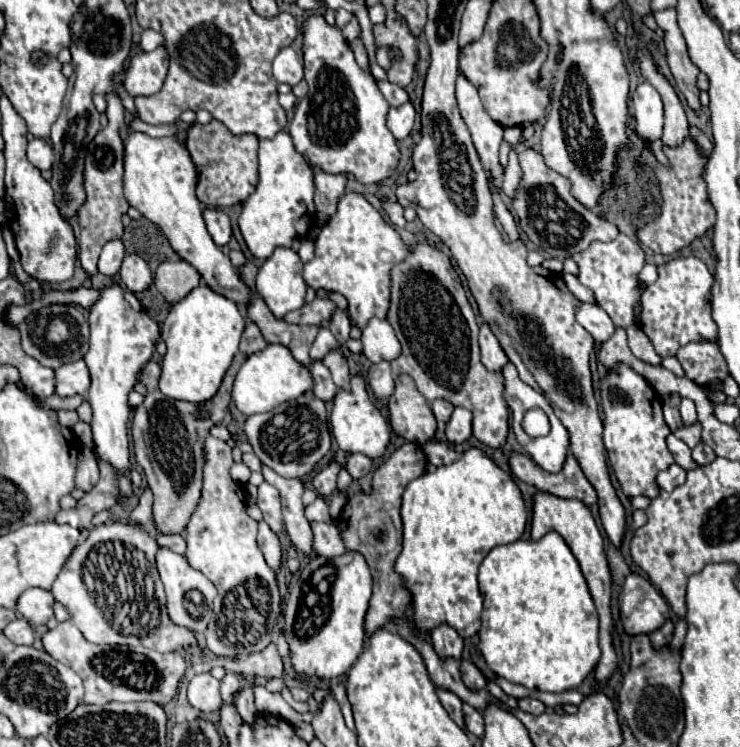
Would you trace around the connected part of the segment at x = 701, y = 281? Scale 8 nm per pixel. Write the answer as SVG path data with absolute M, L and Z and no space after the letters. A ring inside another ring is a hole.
M694 256L676 258L658 266L658 280L644 288L640 328L650 338L658 356L676 356L678 348L688 342L716 340L718 328L710 316L710 284L714 276L706 264Z

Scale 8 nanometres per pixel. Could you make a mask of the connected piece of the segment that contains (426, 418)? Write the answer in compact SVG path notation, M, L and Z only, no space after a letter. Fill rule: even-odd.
M402 374L396 378L396 390L388 400L388 410L390 424L398 436L418 446L424 446L434 438L436 420L432 408L410 376Z

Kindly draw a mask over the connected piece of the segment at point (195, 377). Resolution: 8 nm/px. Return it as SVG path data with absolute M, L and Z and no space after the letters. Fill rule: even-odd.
M204 282L186 298L176 302L162 322L160 336L168 350L162 360L160 392L174 400L206 402L210 400L226 374L244 332L244 316L234 300L214 292Z

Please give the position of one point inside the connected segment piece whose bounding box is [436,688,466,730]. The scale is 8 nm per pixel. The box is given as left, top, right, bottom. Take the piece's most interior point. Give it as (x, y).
(452, 705)

